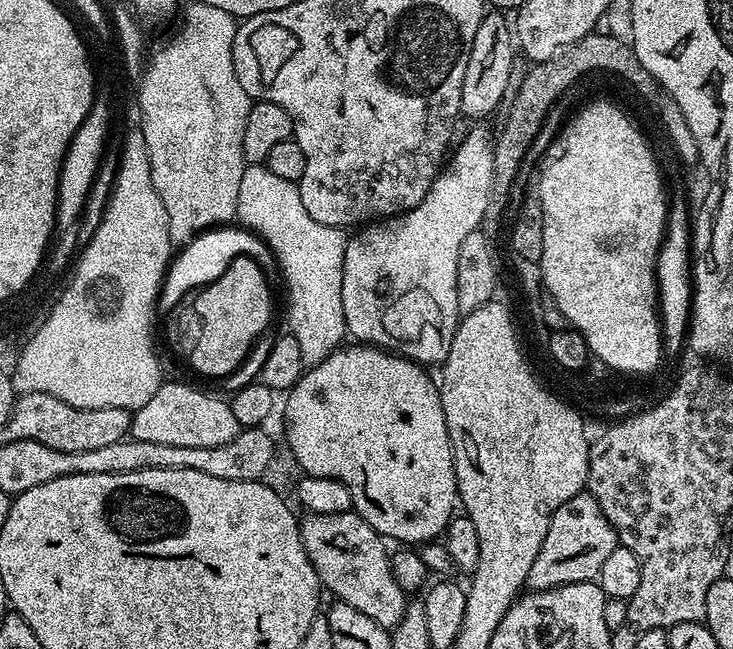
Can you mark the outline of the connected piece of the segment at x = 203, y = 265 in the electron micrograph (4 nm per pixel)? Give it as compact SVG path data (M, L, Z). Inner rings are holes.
M236 226L208 229L207 232L193 237L177 253L177 256L171 261L166 270L164 283L161 285L161 293L157 296L157 311L161 315L163 313L168 313L167 315L169 315L184 295L218 279L229 265L235 263L239 258L244 257L251 260L261 271L267 273L270 278L279 275L280 271L279 265L276 263L276 257L269 250L267 244L259 236L253 235L247 229L232 227Z

